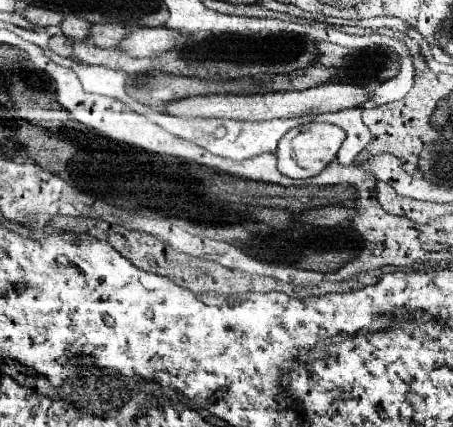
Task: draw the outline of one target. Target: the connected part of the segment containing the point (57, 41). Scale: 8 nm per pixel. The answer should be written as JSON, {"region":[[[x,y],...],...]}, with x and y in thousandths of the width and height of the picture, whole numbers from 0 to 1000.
{"region":[[[128,80],[128,84],[115,84],[110,94],[106,94],[106,112],[119,122],[119,126],[128,126],[128,131],[155,131],[155,108],[159,108],[163,98],[155,98],[155,89],[146,89],[141,80]]]}

